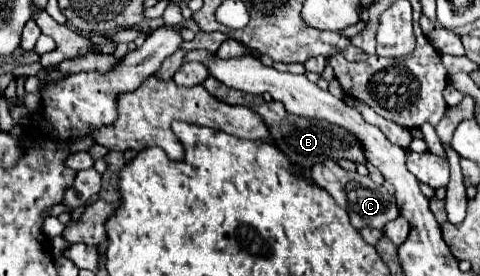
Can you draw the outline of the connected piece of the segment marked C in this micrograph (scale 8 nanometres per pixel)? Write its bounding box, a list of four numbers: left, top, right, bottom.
[310,159,398,229]

